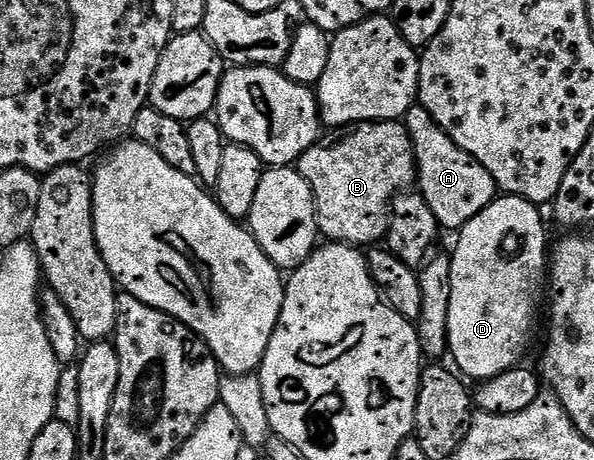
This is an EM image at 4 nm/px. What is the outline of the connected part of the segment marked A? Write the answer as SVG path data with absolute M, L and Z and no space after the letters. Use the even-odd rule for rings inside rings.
M414 104L405 114L403 125L409 134L417 161L416 185L419 193L427 200L431 212L435 212L438 227L445 229L446 226L452 232L460 231L498 197L499 191L491 172L487 172L479 160L463 152L463 148L459 148L459 144L455 144L455 140L451 140L451 136L447 136L439 124L435 124L431 112L427 112L427 108L420 104Z

